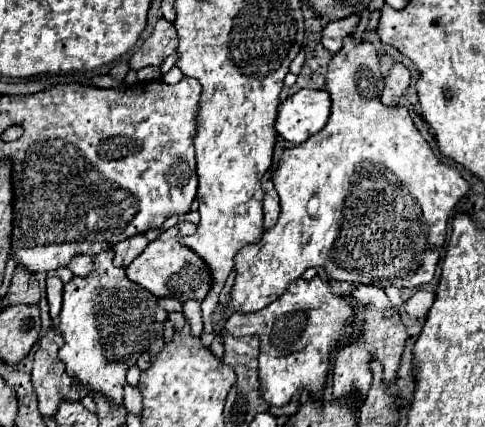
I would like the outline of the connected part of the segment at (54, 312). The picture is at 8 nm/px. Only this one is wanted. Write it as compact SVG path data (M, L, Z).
M55 272L47 274L47 302L49 302L49 314L53 322L59 318L61 298L63 298L63 282Z

